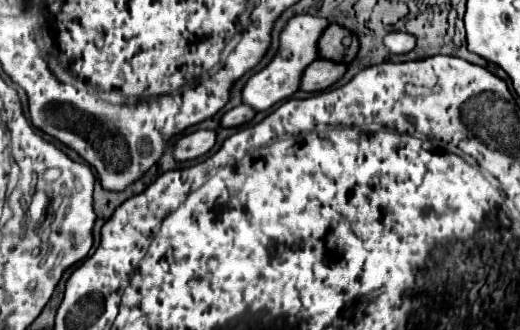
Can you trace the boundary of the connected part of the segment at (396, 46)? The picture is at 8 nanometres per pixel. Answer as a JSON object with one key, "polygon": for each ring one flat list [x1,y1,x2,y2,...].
{"polygon":[[390,33,384,39,384,45,392,51,392,53,410,53,416,47,416,37,410,33]]}

